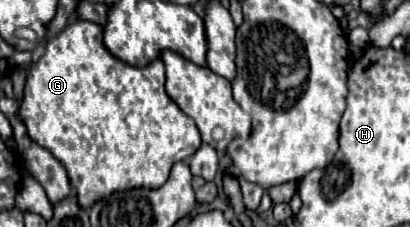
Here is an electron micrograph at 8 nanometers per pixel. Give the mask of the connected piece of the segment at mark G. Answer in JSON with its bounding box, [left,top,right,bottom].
[19,20,201,210]

